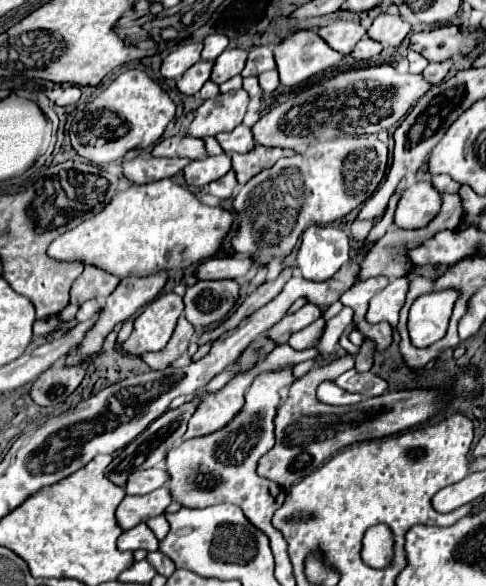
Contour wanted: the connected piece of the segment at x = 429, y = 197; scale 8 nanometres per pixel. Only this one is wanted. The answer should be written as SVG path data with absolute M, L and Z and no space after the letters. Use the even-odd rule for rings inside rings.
M419 181L407 187L397 203L393 223L399 229L425 227L439 211L441 195L431 187L429 181Z

